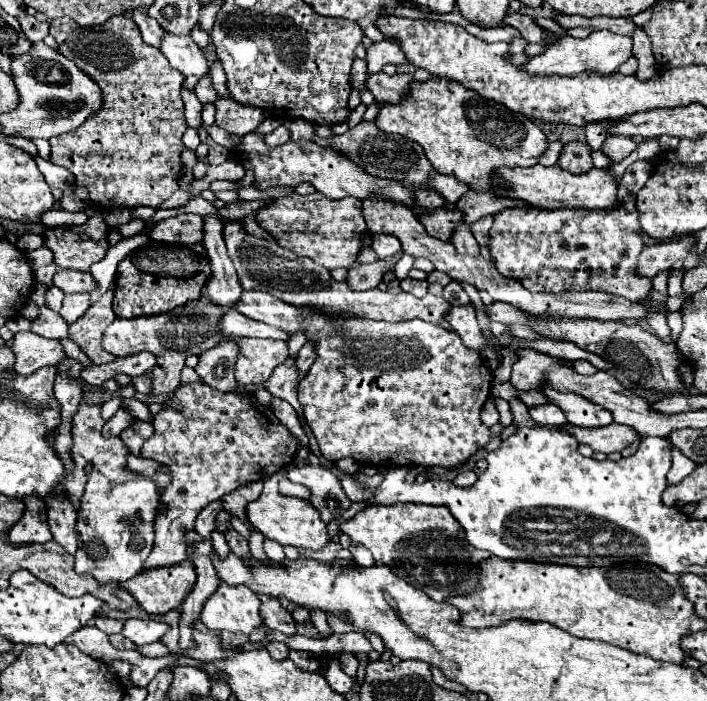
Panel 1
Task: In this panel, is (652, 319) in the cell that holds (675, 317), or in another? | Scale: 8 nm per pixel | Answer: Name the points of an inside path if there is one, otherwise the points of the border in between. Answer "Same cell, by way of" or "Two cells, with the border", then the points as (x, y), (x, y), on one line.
Two cells, with the border (666, 311), (666, 317), (668, 320), (668, 325), (670, 328), (673, 343)

